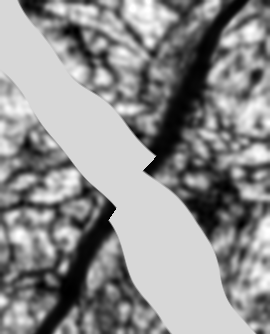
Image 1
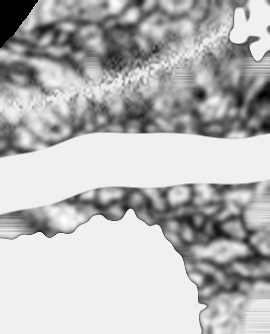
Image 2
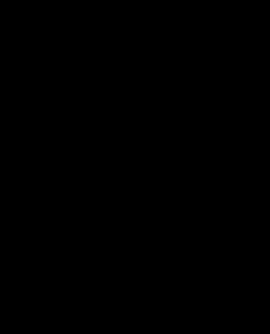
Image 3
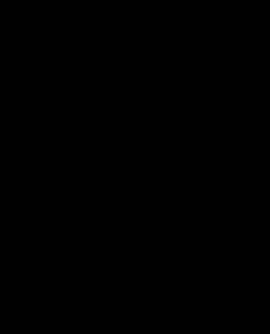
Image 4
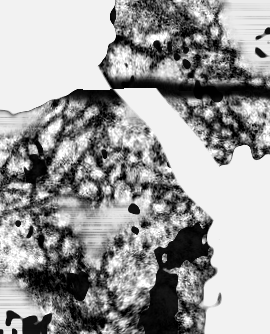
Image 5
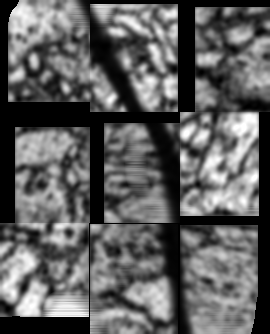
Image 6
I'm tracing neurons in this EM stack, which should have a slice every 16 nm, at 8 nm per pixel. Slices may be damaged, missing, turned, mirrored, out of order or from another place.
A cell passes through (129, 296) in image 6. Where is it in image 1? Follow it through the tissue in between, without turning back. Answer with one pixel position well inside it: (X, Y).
(148, 16)

